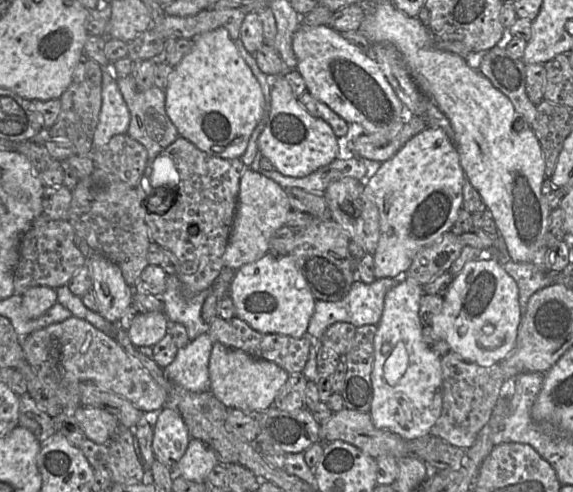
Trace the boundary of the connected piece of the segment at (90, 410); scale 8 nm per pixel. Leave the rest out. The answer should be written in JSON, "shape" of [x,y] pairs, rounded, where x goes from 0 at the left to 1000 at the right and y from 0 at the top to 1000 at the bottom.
{"shape":[[[140,825],[127,843],[145,874],[148,890],[169,902],[187,902],[209,866],[201,843],[173,827]]]}

